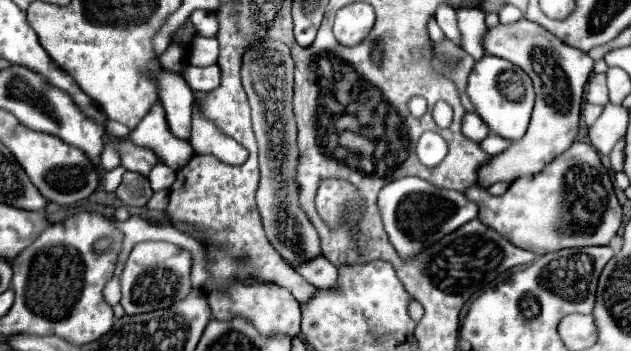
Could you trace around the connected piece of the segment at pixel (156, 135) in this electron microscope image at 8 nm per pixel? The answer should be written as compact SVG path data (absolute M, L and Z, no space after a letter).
M161 104L151 108L149 116L145 116L137 128L122 139L153 150L157 158L173 170L183 168L195 154L189 142L183 142L169 132L165 110Z

